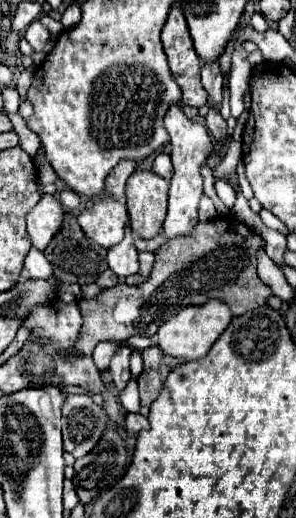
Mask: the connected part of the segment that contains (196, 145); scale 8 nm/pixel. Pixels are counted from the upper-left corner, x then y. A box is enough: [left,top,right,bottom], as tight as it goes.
[164,105,214,239]

